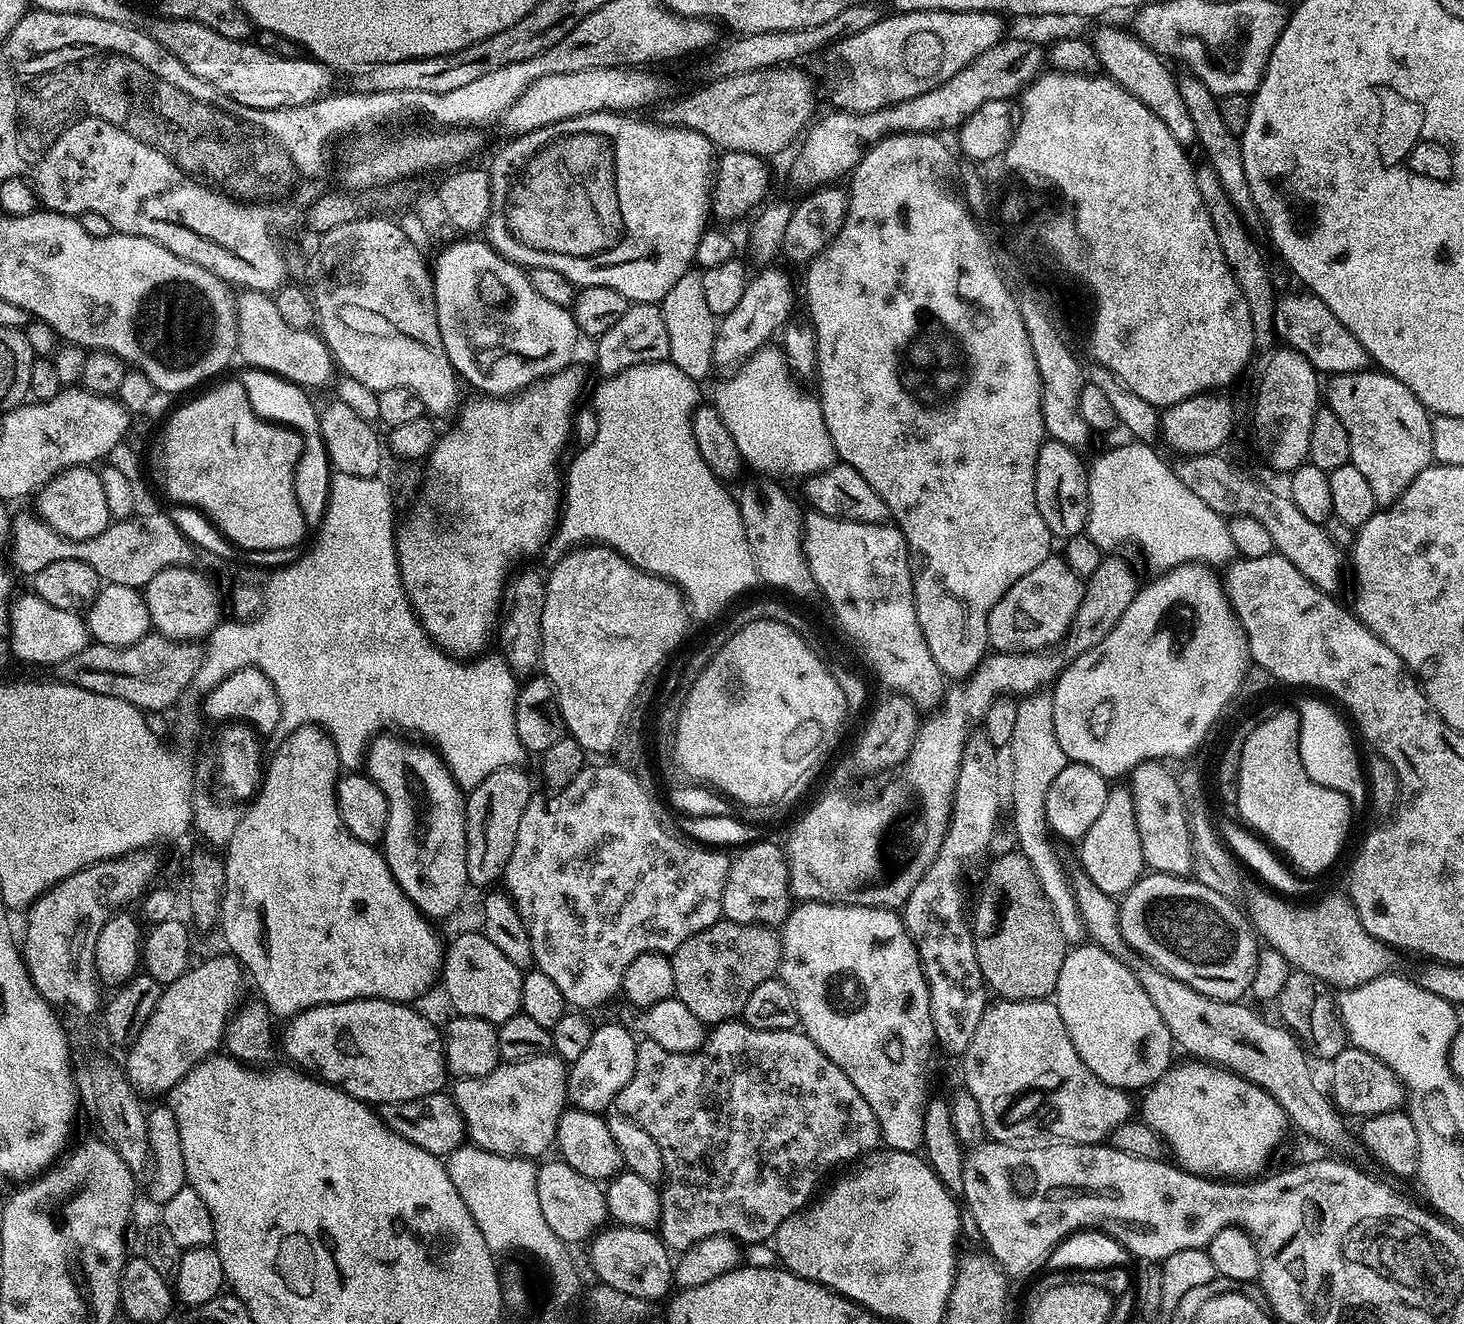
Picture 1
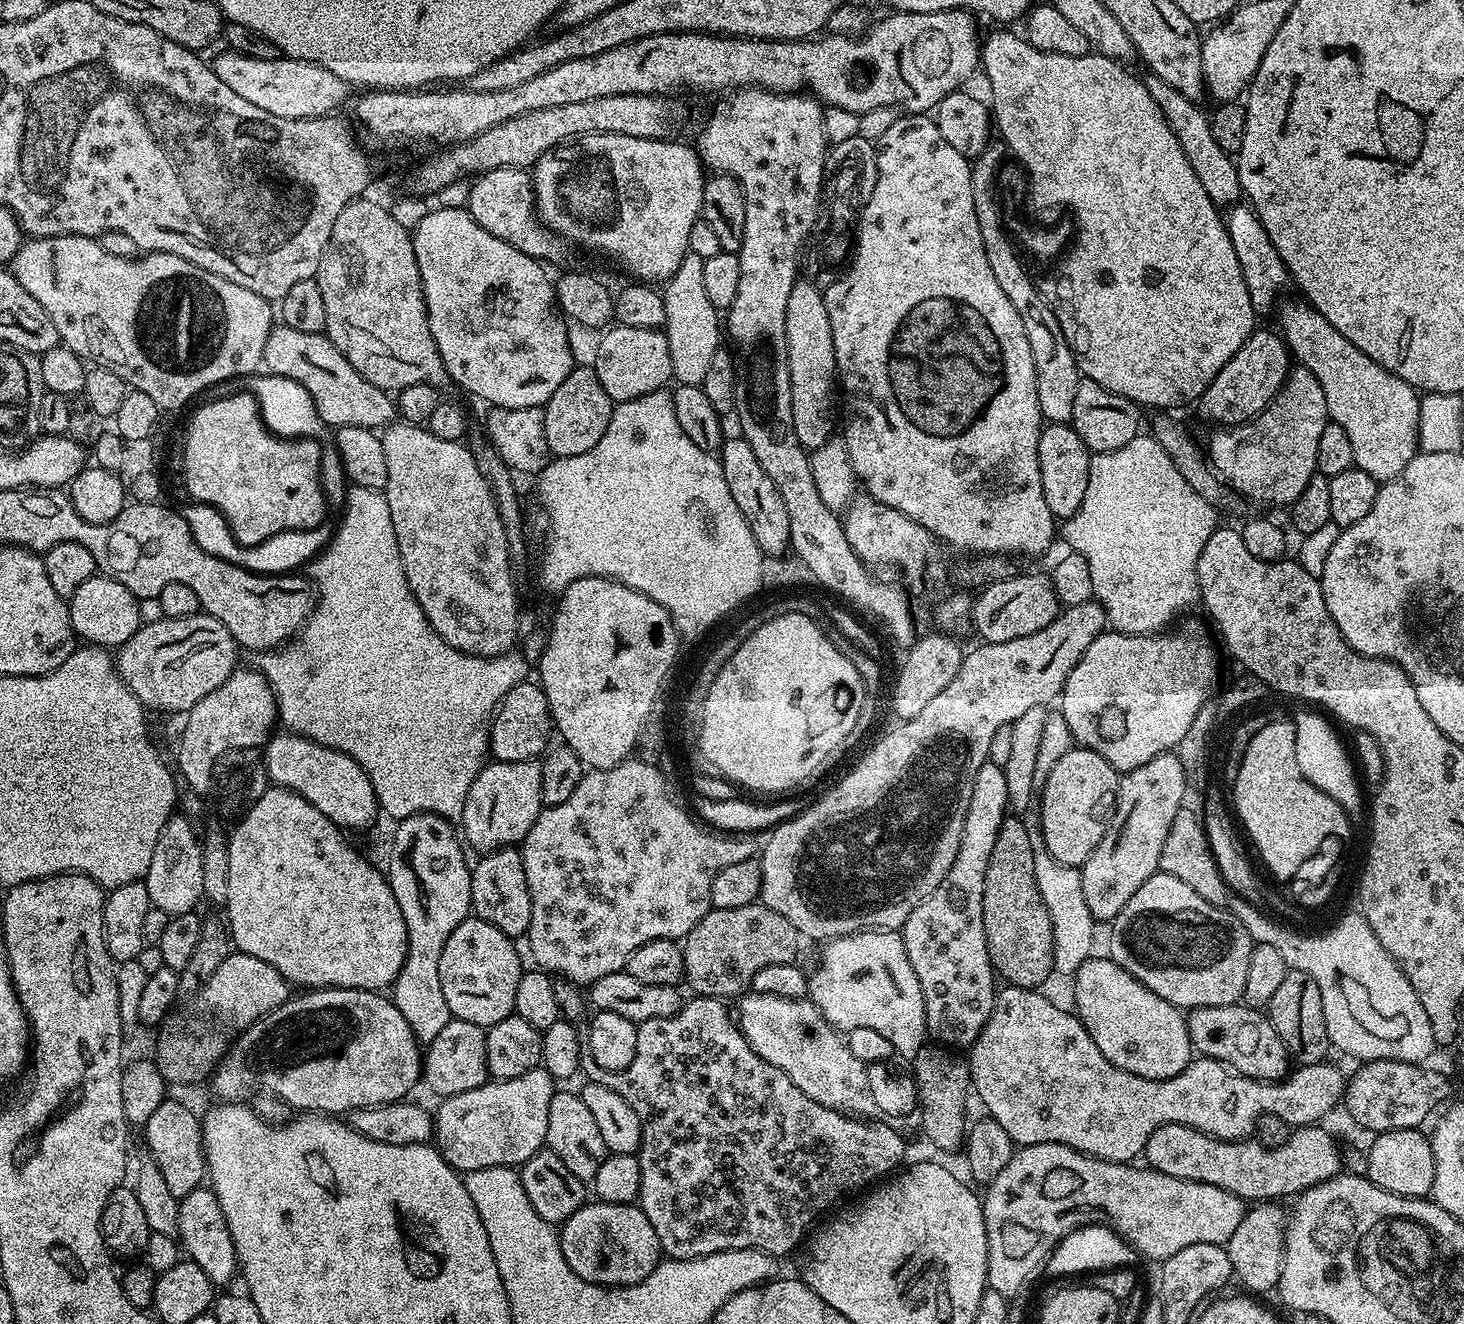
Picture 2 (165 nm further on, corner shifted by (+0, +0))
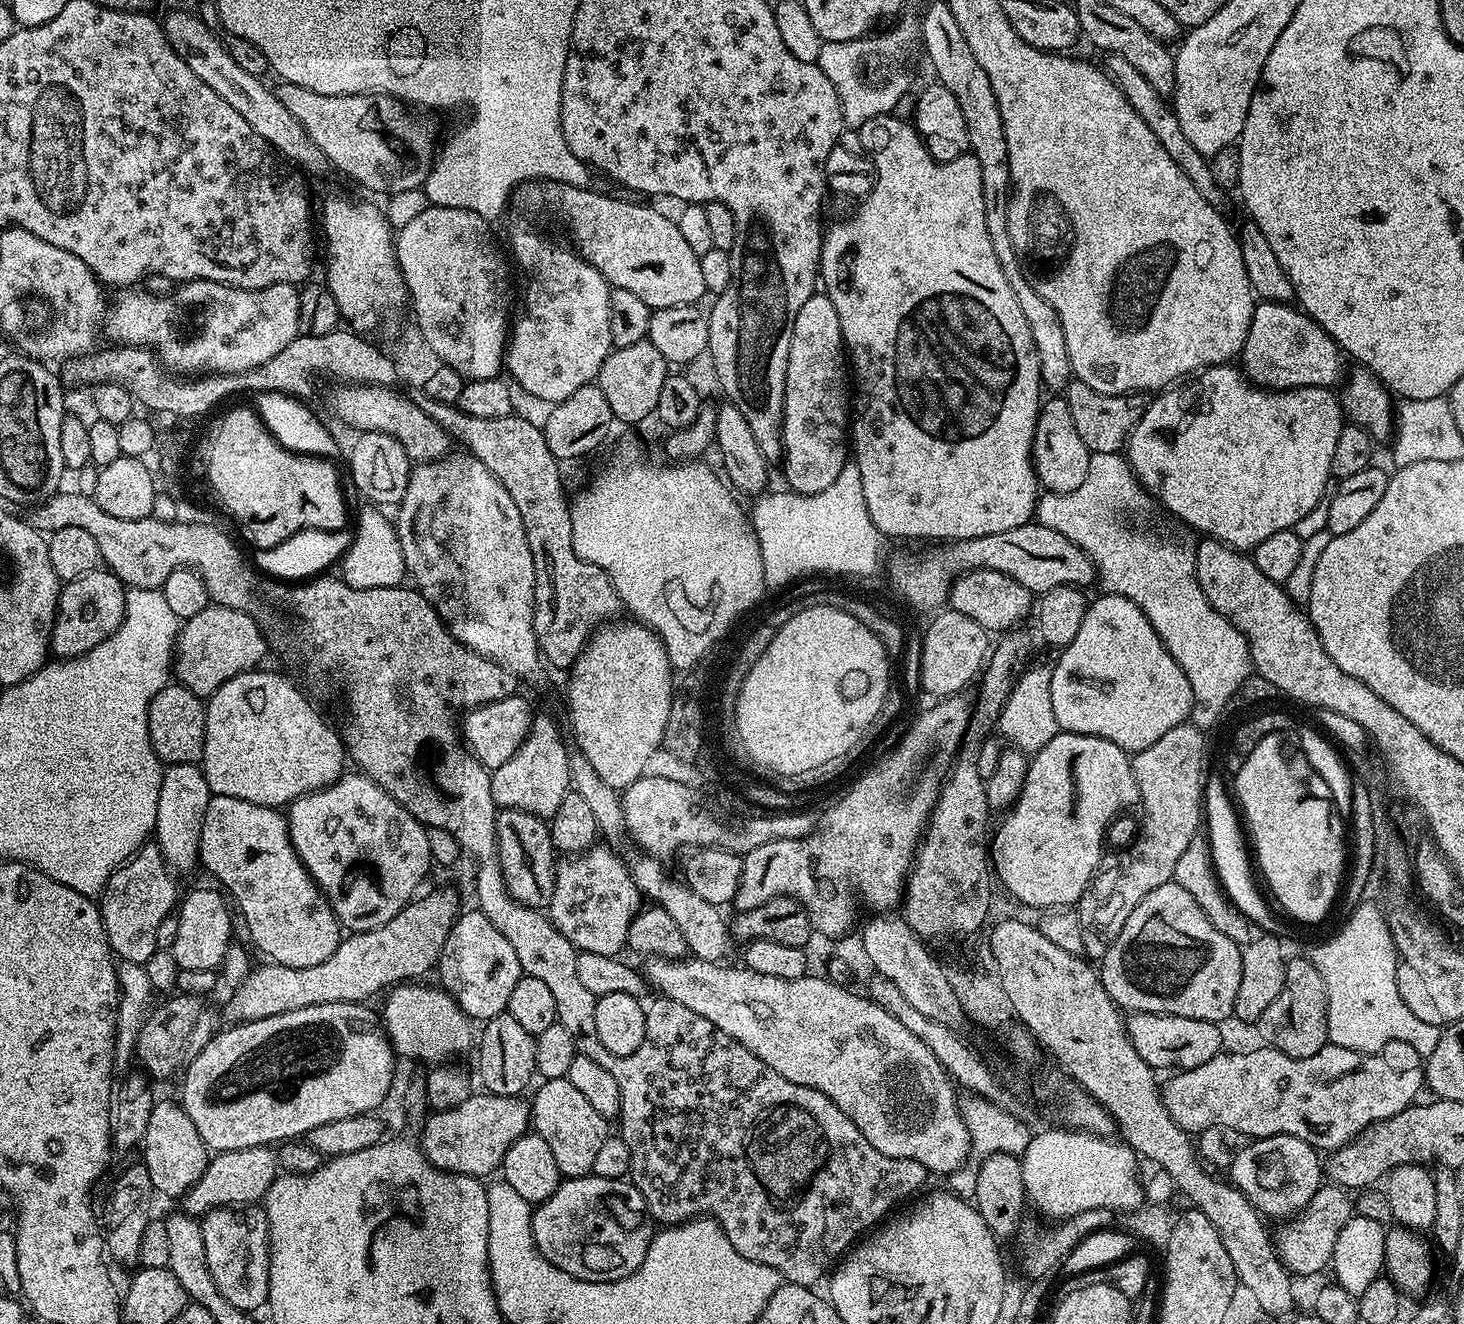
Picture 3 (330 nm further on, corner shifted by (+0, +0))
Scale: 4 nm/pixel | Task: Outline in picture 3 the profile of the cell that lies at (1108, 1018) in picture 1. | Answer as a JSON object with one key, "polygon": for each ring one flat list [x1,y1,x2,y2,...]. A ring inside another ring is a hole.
{"polygon":[[1149,1012,1131,1013,1126,1020,1128,1038,1134,1046,1134,1050,1138,1052,1138,1058,1142,1058,1142,1062,1149,1064,1153,1070,1161,1070,1160,1068,1183,1070,1193,1068,1194,1066,1202,1066,1202,1062,1210,1062,1210,1058,1214,1058,1222,1051,1220,1032,1216,1028,1219,1027,1210,1020,1195,1020,1194,1018,1167,1016,1166,1014,1150,1014]]}

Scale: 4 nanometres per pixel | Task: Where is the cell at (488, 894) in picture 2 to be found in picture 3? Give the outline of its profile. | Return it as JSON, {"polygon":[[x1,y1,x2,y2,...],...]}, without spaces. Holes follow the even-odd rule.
{"polygon":[[501,808,496,813,496,841,508,893,514,897,517,904,541,910,547,909,548,903,554,898,558,863,558,853,552,847,549,821,526,810]]}

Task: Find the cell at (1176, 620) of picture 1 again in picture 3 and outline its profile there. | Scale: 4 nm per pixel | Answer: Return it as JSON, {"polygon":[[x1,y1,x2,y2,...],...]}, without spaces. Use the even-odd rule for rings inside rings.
{"polygon":[[1100,594,1097,600,1093,599,1086,610,1086,618,1082,618,1082,626,1078,629,1078,635,1074,638,1074,642,1070,642,1057,656,1060,657,1054,660,1055,668,1053,670,1053,681,1050,682,1050,699,1054,706,1054,715,1057,718,1057,726,1060,730,1106,738,1106,742,1114,742,1114,746,1118,746,1124,752,1135,754,1146,750,1146,746,1154,746,1154,742,1158,742,1158,738,1162,738,1162,734,1166,734,1166,730,1174,730,1174,726,1185,723,1191,717,1192,687,1186,678,1186,674,1182,674,1182,670,1174,662,1174,658,1170,658,1170,654,1166,650,1166,646,1162,646,1154,626,1150,626,1150,622,1142,614,1140,607,1134,602,1130,602,1130,598]]}

